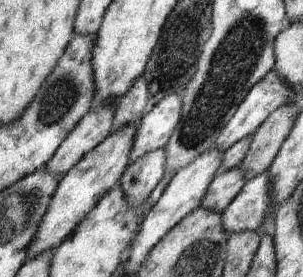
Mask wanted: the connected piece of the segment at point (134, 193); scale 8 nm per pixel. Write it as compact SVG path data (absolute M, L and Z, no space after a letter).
M166 149L144 153L140 159L130 163L119 181L126 201L132 207L140 207L147 201L156 185L162 181L166 169Z

